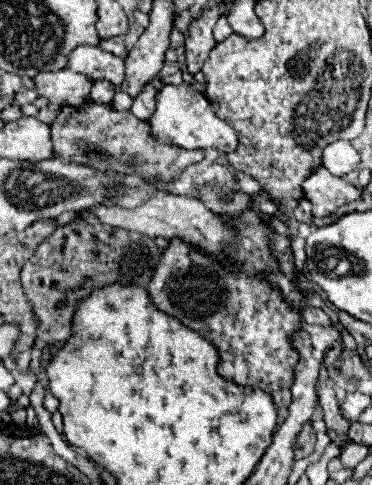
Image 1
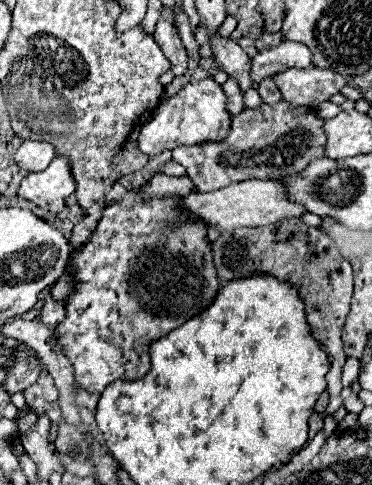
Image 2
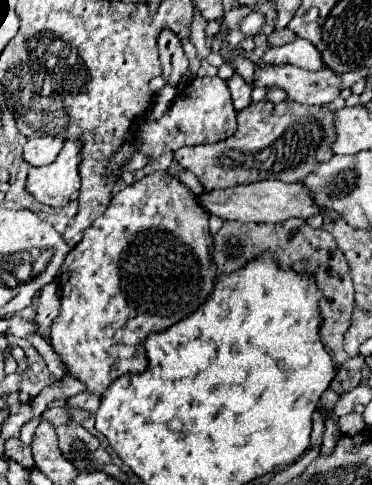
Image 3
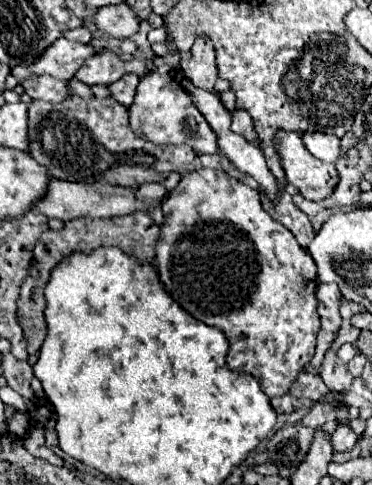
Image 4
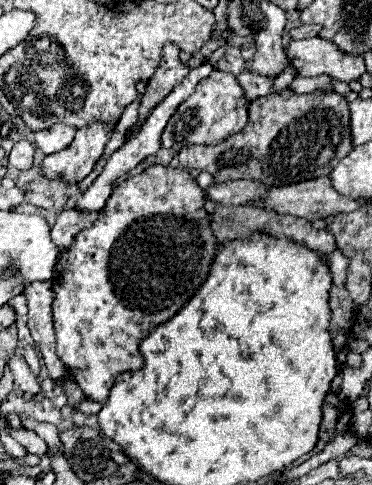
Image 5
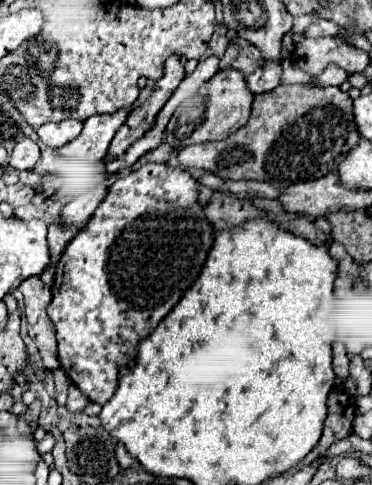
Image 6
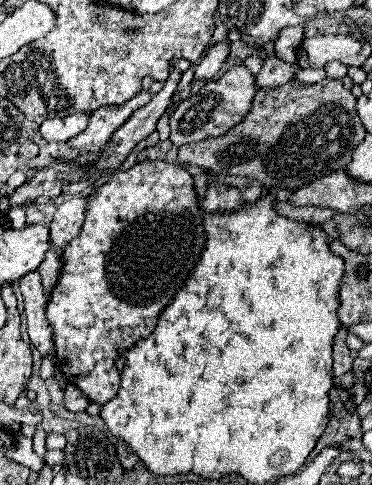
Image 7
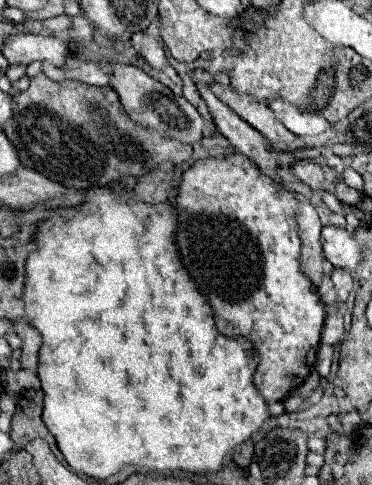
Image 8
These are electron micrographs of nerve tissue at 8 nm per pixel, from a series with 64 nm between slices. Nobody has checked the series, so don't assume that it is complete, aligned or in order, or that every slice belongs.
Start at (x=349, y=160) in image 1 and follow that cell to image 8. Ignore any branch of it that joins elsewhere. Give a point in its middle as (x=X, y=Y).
(x=296, y=121)

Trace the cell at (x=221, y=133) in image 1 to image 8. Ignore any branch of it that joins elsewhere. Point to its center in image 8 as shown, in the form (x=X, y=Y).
(x=146, y=102)

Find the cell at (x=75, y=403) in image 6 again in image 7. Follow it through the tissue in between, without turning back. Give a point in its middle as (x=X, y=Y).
(x=76, y=402)

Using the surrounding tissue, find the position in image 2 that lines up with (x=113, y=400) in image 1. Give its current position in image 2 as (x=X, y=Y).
(x=258, y=400)

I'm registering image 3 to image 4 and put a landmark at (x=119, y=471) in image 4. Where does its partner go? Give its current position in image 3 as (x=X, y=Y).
(x=252, y=471)

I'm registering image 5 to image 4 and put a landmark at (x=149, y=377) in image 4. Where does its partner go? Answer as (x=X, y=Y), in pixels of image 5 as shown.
(x=222, y=377)

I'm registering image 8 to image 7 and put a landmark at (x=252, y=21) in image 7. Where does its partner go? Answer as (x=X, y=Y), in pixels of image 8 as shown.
(x=119, y=21)

